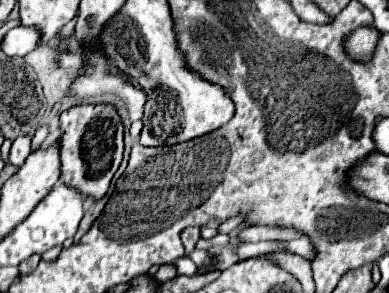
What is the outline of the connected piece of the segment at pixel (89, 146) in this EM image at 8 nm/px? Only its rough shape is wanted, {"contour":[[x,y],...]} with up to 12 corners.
{"contour":[[113,106],[61,114],[61,180],[101,200],[123,156]]}

